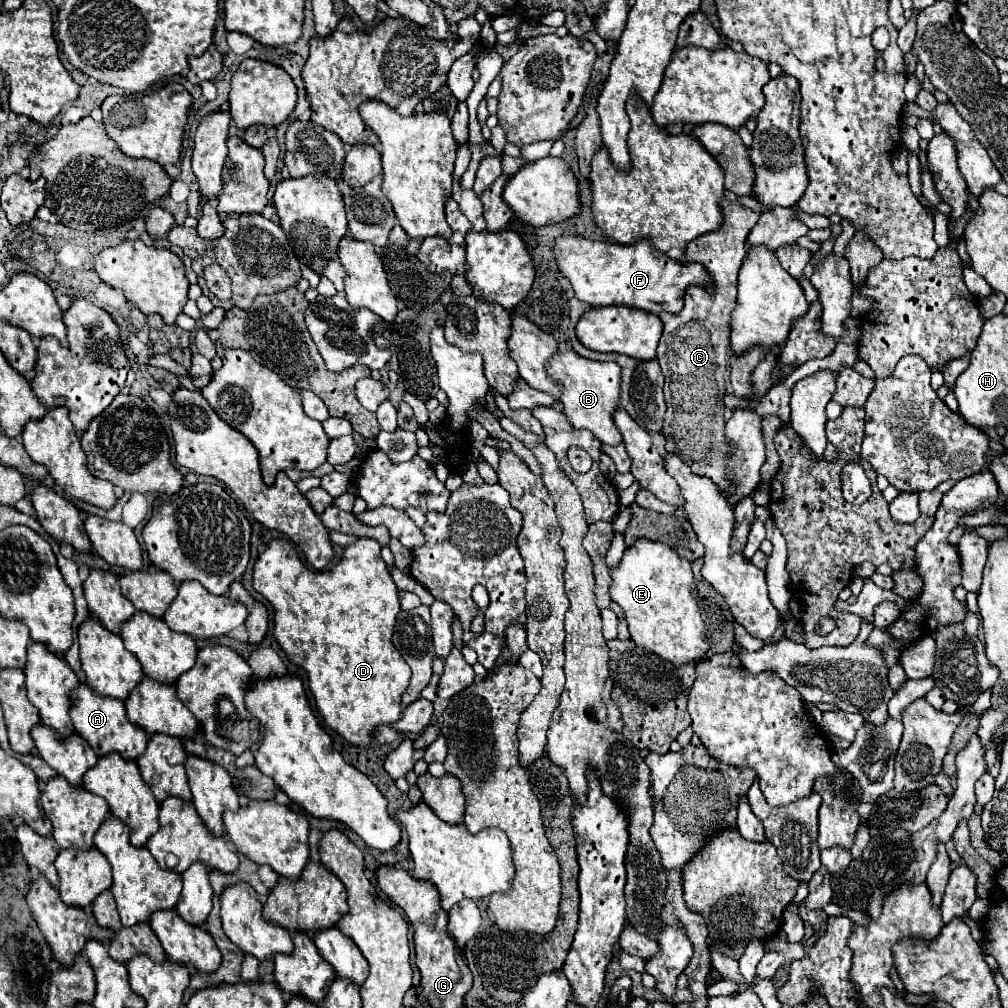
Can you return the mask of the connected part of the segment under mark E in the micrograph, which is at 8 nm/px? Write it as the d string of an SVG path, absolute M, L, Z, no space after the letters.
M635 539L635 543L625 549L617 569L611 571L609 595L623 609L631 639L637 645L657 653L659 657L671 661L677 667L685 663L695 663L707 653L707 647L709 647L707 627L703 623L703 617L697 605L697 591L695 591L695 581L691 573L691 561L679 557L675 551L669 549L669 545L655 543L649 539Z

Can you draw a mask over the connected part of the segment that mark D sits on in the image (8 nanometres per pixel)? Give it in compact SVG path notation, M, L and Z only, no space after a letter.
M361 537L347 545L339 563L327 571L315 571L303 565L289 541L273 539L255 561L253 587L273 605L277 643L291 663L307 671L317 709L331 729L353 745L369 745L379 723L389 725L401 717L401 695L409 685L411 669L391 643L395 617L401 611L399 593L375 539Z

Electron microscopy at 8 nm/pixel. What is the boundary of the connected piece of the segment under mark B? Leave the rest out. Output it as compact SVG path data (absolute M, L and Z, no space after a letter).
M557 351L547 367L547 375L561 385L561 405L567 419L577 429L589 429L601 443L615 445L621 443L623 437L615 429L613 411L619 407L619 383L621 383L621 367L617 363L601 363L581 357L575 351Z

